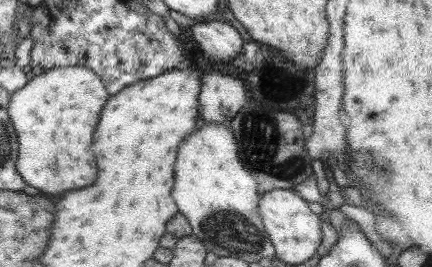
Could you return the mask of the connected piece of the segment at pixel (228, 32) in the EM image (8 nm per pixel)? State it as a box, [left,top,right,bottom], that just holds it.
[191,19,245,62]

